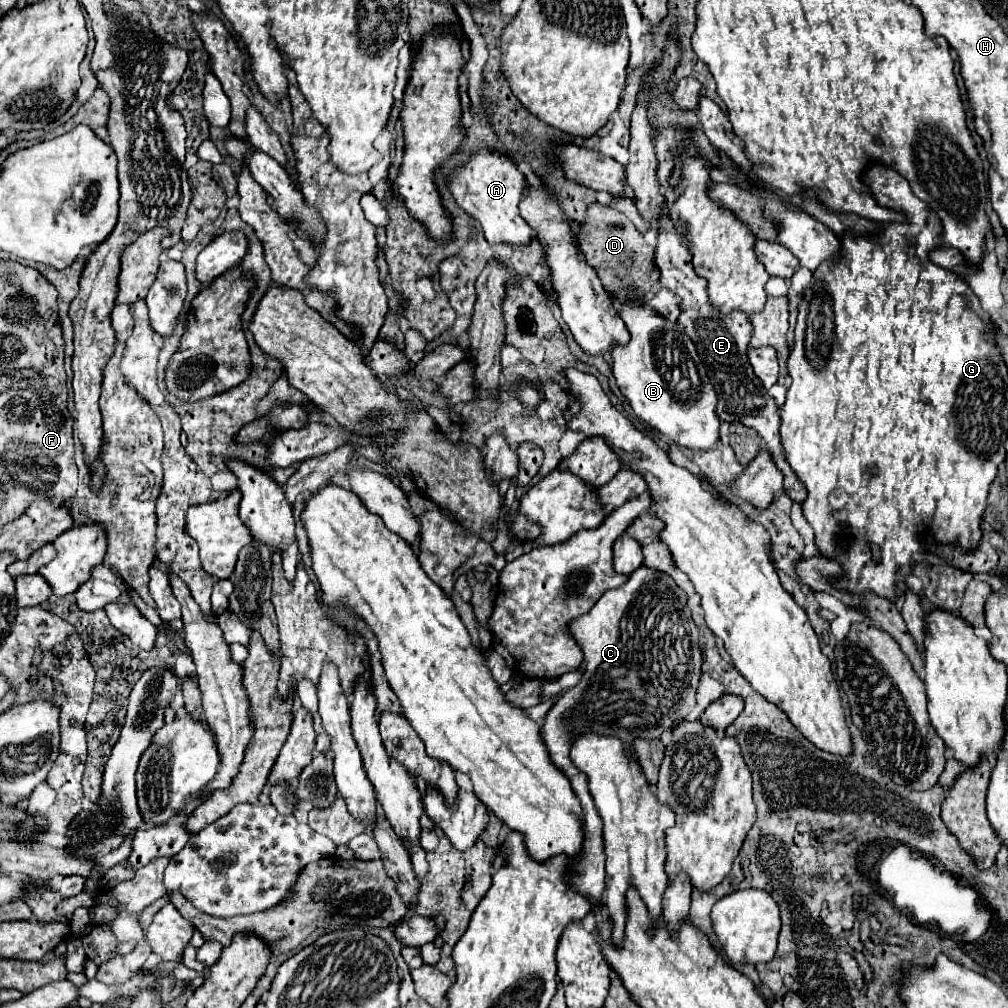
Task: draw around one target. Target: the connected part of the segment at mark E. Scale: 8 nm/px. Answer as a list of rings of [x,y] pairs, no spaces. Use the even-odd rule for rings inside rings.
[[[668,212],[664,218],[660,218],[660,230],[658,230],[658,246],[656,246],[656,266],[662,272],[662,286],[672,290],[676,296],[680,296],[680,318],[678,324],[684,326],[686,334],[692,338],[702,362],[708,368],[708,378],[712,380],[716,394],[718,394],[718,416],[726,422],[742,422],[744,426],[754,428],[762,440],[766,442],[766,448],[772,452],[776,466],[784,472],[784,488],[790,488],[790,498],[796,502],[802,502],[806,498],[804,486],[792,474],[792,468],[788,466],[782,444],[780,444],[780,410],[774,402],[774,398],[766,392],[762,382],[754,376],[752,366],[748,364],[746,350],[752,334],[752,324],[744,312],[732,312],[728,316],[720,314],[714,306],[708,302],[706,294],[706,282],[704,278],[696,276],[692,268],[692,252],[688,250],[690,242],[684,242],[680,234],[676,234],[676,226],[672,226],[672,218],[668,218]]]

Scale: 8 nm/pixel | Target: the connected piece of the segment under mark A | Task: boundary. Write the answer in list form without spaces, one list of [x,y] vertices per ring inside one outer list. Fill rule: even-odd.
[[[480,148],[470,164],[466,164],[464,168],[460,168],[456,174],[450,176],[448,186],[458,206],[462,206],[482,226],[490,246],[506,244],[510,248],[522,248],[528,246],[536,236],[534,230],[528,228],[528,222],[518,212],[518,206],[524,194],[528,194],[530,186],[526,176],[516,168],[516,164],[510,158]]]

